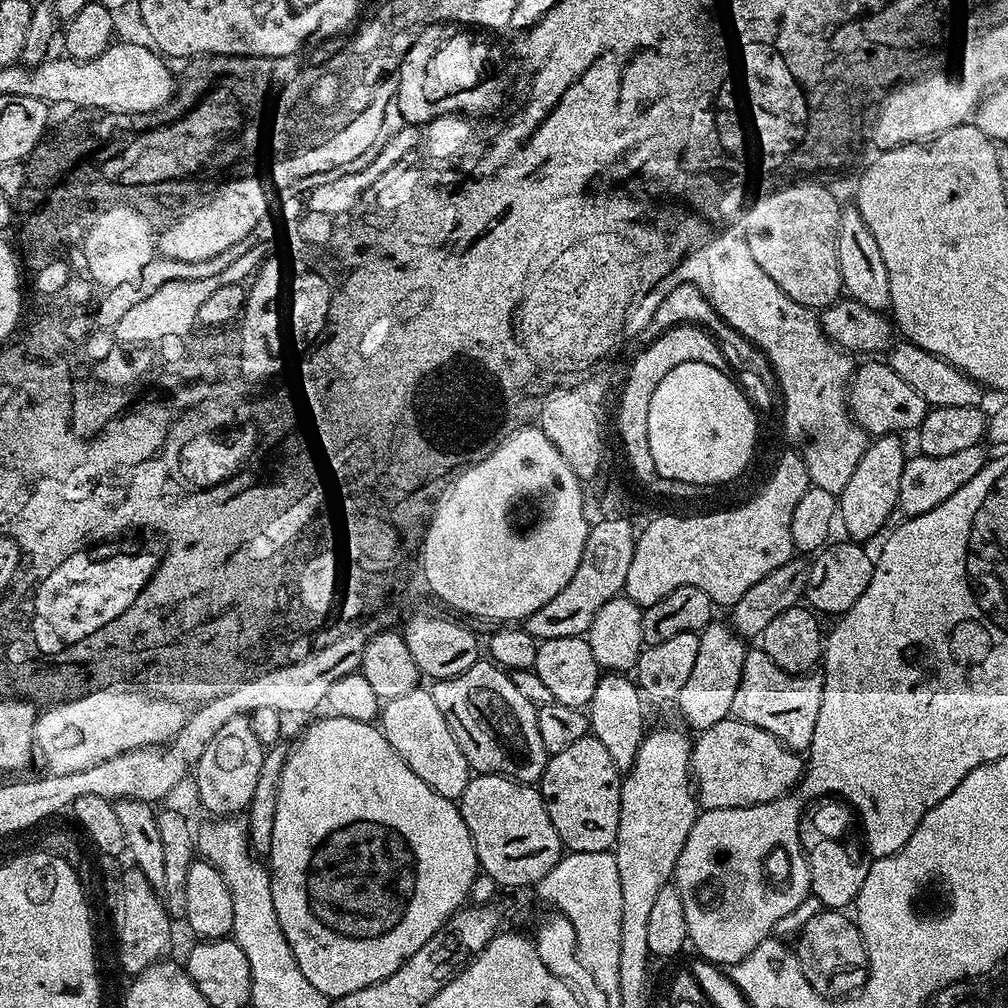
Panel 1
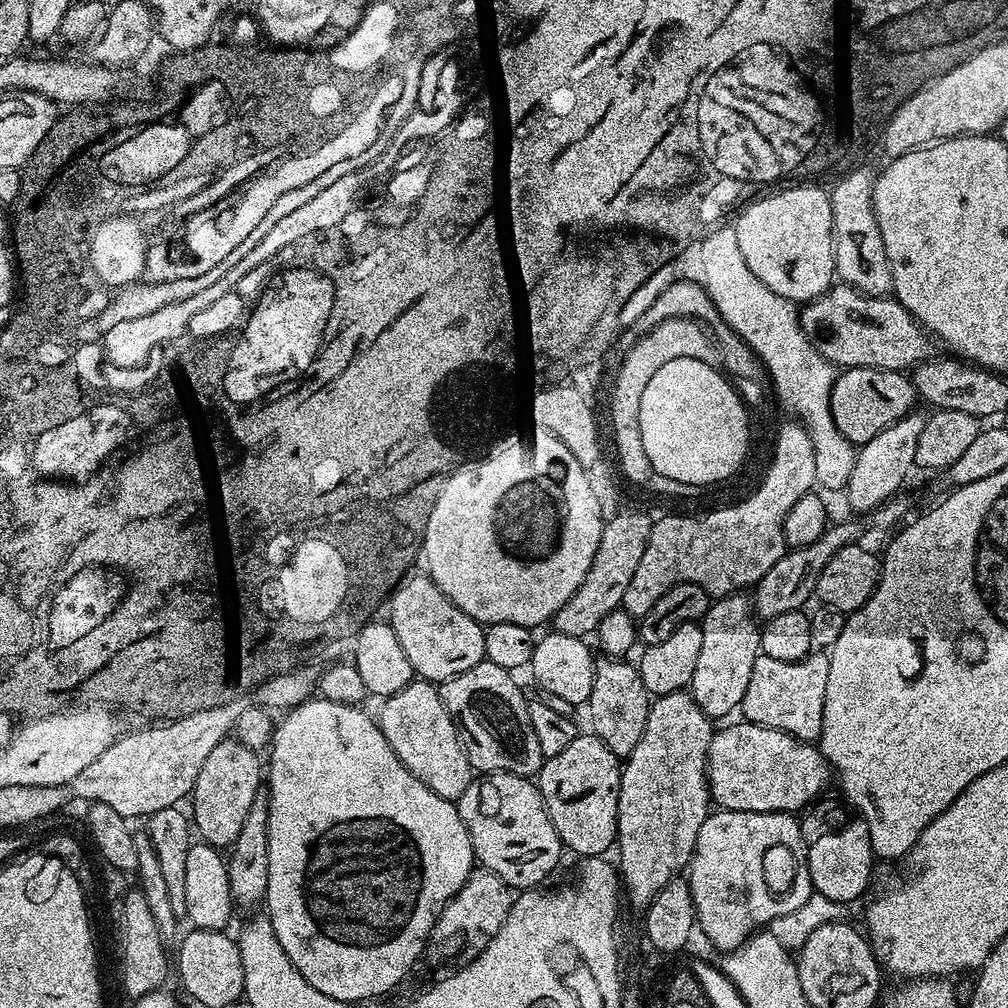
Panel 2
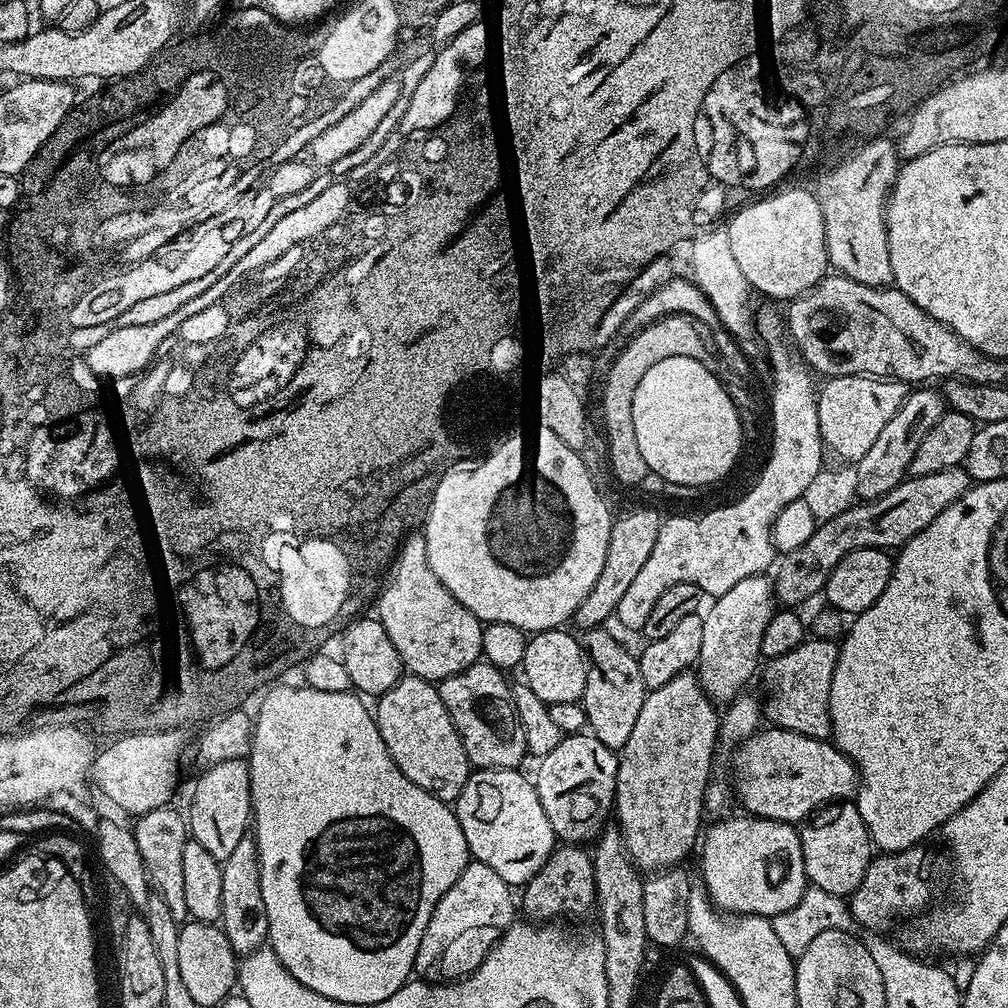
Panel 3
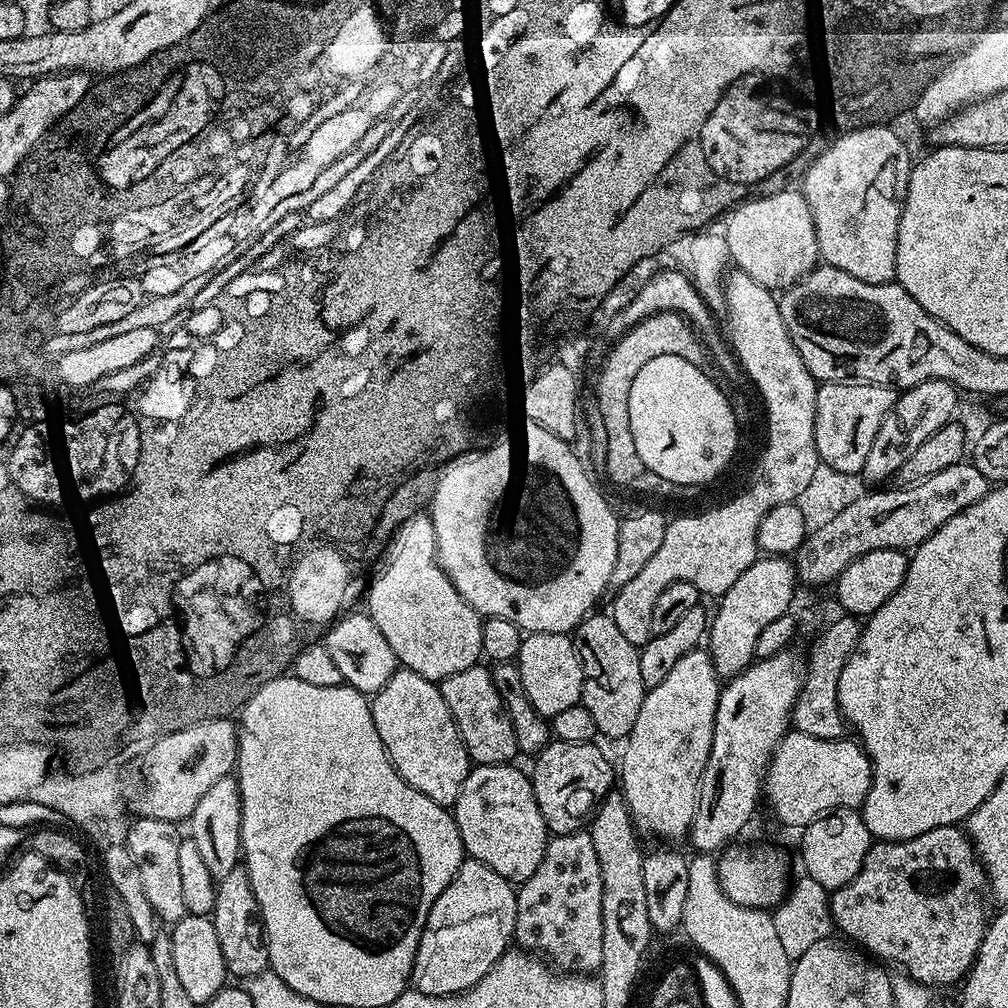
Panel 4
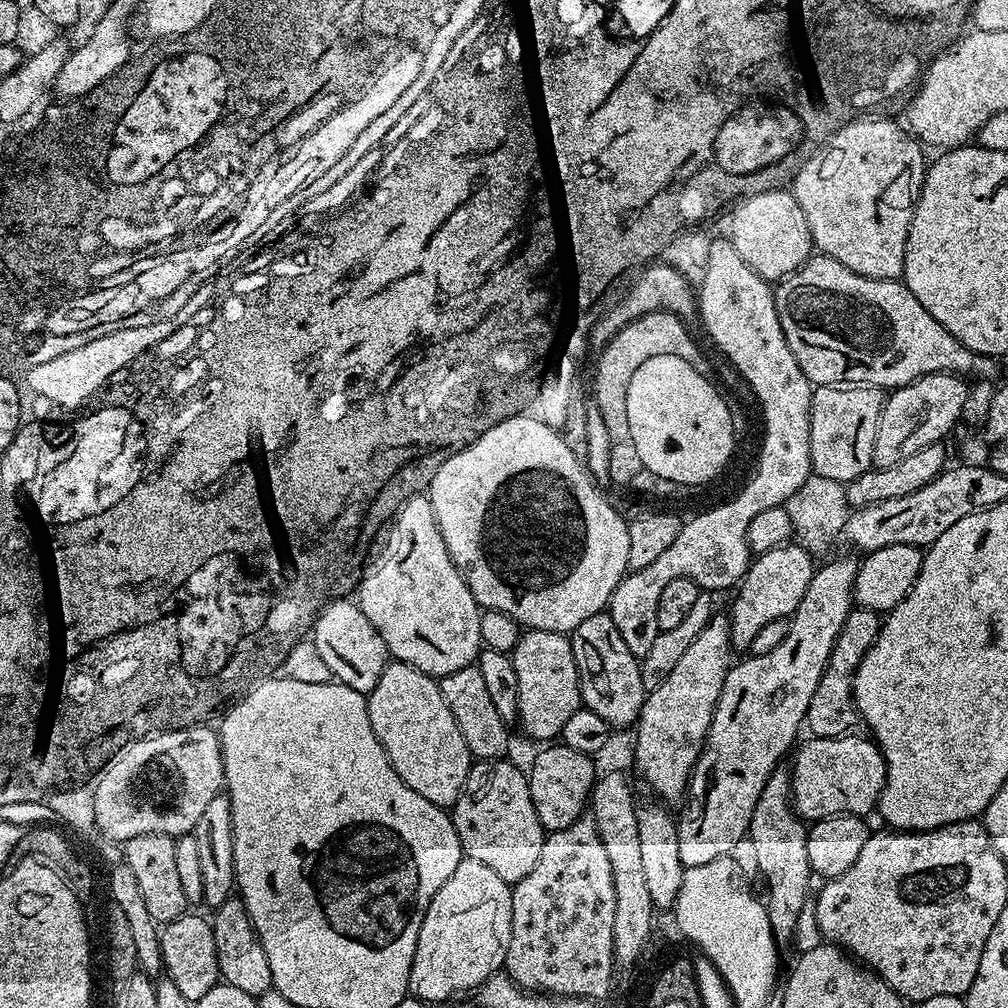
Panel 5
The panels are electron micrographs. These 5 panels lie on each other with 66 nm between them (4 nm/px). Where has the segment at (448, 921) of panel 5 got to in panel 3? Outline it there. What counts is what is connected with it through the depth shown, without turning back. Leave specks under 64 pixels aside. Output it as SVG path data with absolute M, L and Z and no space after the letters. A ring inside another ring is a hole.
M469 859L462 874L458 874L458 882L454 882L454 886L450 886L450 890L442 894L438 906L434 906L434 914L418 946L415 975L429 984L447 984L459 982L474 970L478 970L478 966L482 966L482 962L487 958L489 950L500 941L506 929L517 919L518 900L517 897L516 900L512 897L512 892L514 892L513 885L502 882L502 878L498 878L498 874L490 870L490 866Z

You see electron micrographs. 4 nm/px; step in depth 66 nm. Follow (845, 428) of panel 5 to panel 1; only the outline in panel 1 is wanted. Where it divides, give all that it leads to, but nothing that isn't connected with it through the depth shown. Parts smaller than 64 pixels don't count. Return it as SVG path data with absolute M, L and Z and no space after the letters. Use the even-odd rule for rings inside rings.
M868 358L864 365L857 367L852 374L852 383L848 385L848 406L852 417L865 432L873 437L891 436L893 434L911 433L919 429L926 418L930 405L912 389L908 383L902 382L894 370L886 362L876 358Z

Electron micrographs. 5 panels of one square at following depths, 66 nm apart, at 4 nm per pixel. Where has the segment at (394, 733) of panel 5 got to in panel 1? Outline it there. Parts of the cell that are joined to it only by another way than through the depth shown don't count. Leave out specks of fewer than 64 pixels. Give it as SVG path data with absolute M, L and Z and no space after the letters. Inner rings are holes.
M416 687L393 700L383 701L378 717L378 727L384 733L386 742L394 746L394 750L442 798L459 801L466 790L470 779L470 769L466 762L466 754L458 746L446 718L442 718L442 710L438 710L431 691Z

